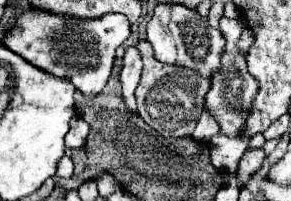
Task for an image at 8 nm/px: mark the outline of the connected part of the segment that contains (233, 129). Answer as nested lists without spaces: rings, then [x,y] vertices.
[[[222,18],[220,32],[228,40],[228,44],[226,44],[226,54],[222,54],[222,70],[220,70],[220,74],[216,74],[212,78],[210,92],[206,94],[206,110],[214,114],[214,118],[218,120],[218,124],[222,128],[222,134],[238,136],[238,130],[242,130],[240,126],[246,120],[246,114],[250,110],[250,100],[258,92],[258,82],[254,82],[254,78],[250,78],[250,74],[246,70],[246,56],[236,50],[236,42],[242,34],[240,22],[230,20],[230,18]]]

